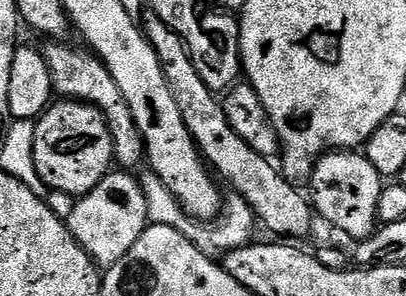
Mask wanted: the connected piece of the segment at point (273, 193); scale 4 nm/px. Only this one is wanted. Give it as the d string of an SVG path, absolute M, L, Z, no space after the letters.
M147 16L146 24L144 20L146 37L160 58L160 70L164 70L168 86L172 86L172 98L176 98L176 106L180 106L180 114L184 117L184 126L188 126L188 134L192 134L194 145L203 159L219 177L224 176L234 187L233 191L251 208L261 227L263 224L268 231L275 232L278 238L308 235L316 221L311 201L307 197L305 200L298 193L301 191L288 183L275 165L275 169L270 165L273 163L267 157L256 154L256 150L252 150L252 146L248 146L248 142L240 138L236 130L232 130L228 114L222 108L222 100L208 87L204 78L200 78L200 70L192 62L185 42L159 16Z

